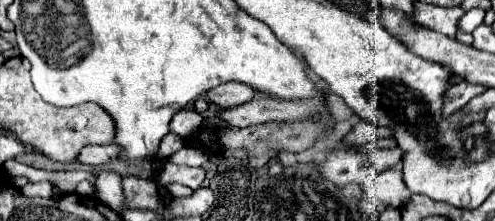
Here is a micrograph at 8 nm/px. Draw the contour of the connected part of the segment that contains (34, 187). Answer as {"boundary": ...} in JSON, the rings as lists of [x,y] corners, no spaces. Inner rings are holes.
{"boundary":[[[50,182],[26,184],[20,192],[26,192],[26,196],[36,196],[36,198],[50,198],[52,196],[52,184]]]}

